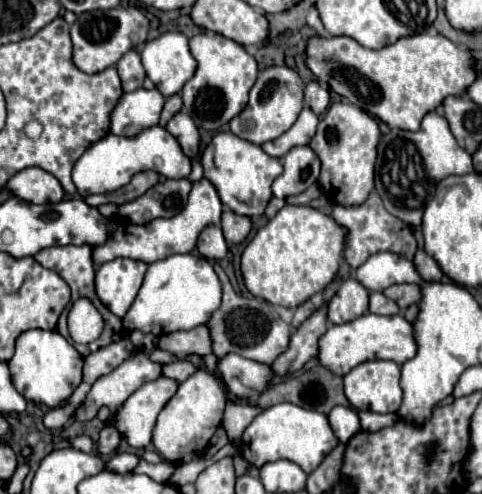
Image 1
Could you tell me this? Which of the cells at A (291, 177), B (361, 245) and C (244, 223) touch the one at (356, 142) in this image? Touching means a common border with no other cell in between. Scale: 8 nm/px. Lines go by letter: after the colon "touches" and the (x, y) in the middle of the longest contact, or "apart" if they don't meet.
A: touches (319, 161)
B: touches (354, 205)
C: apart

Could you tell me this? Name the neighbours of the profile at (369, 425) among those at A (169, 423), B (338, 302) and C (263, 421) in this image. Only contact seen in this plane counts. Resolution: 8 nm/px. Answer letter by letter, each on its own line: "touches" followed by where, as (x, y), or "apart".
A: apart
B: apart
C: apart

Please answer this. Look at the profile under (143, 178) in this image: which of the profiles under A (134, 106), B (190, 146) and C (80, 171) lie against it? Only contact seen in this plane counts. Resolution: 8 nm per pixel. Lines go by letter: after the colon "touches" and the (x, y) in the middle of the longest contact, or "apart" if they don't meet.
A: apart
B: apart
C: touches (125, 184)

